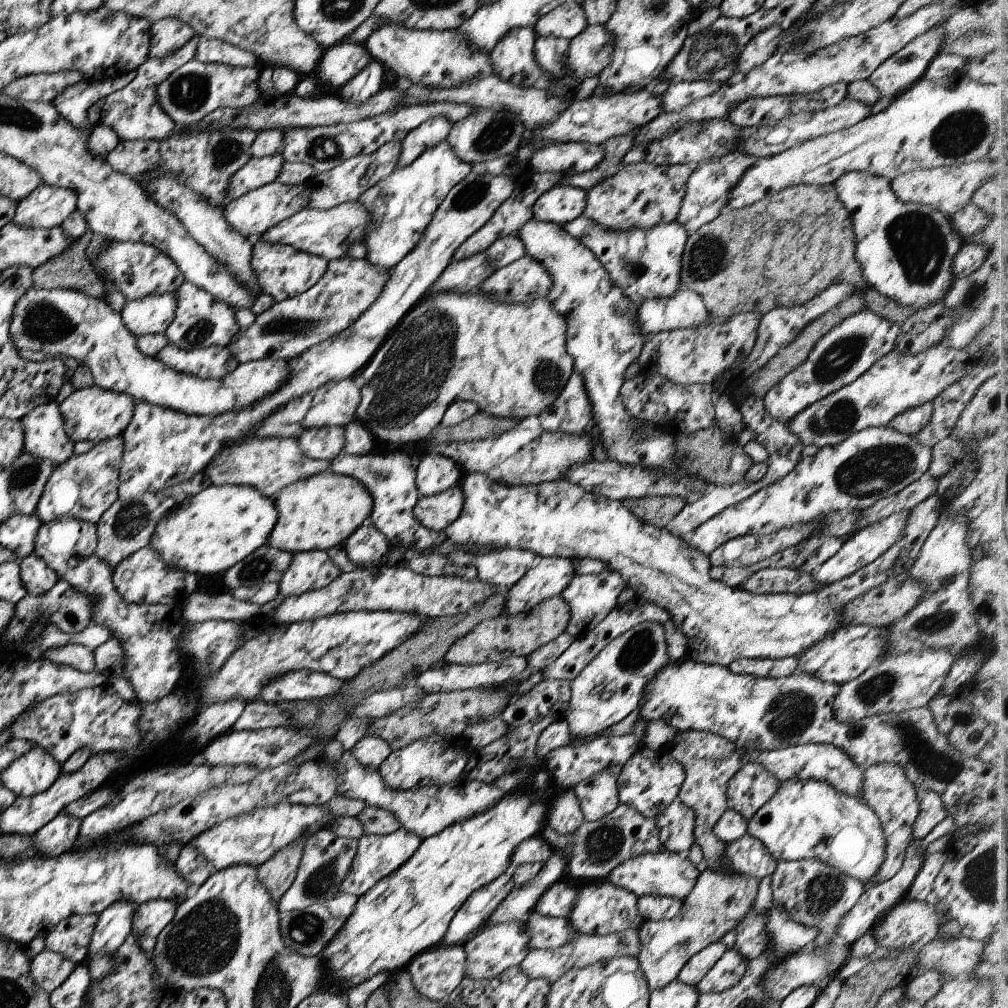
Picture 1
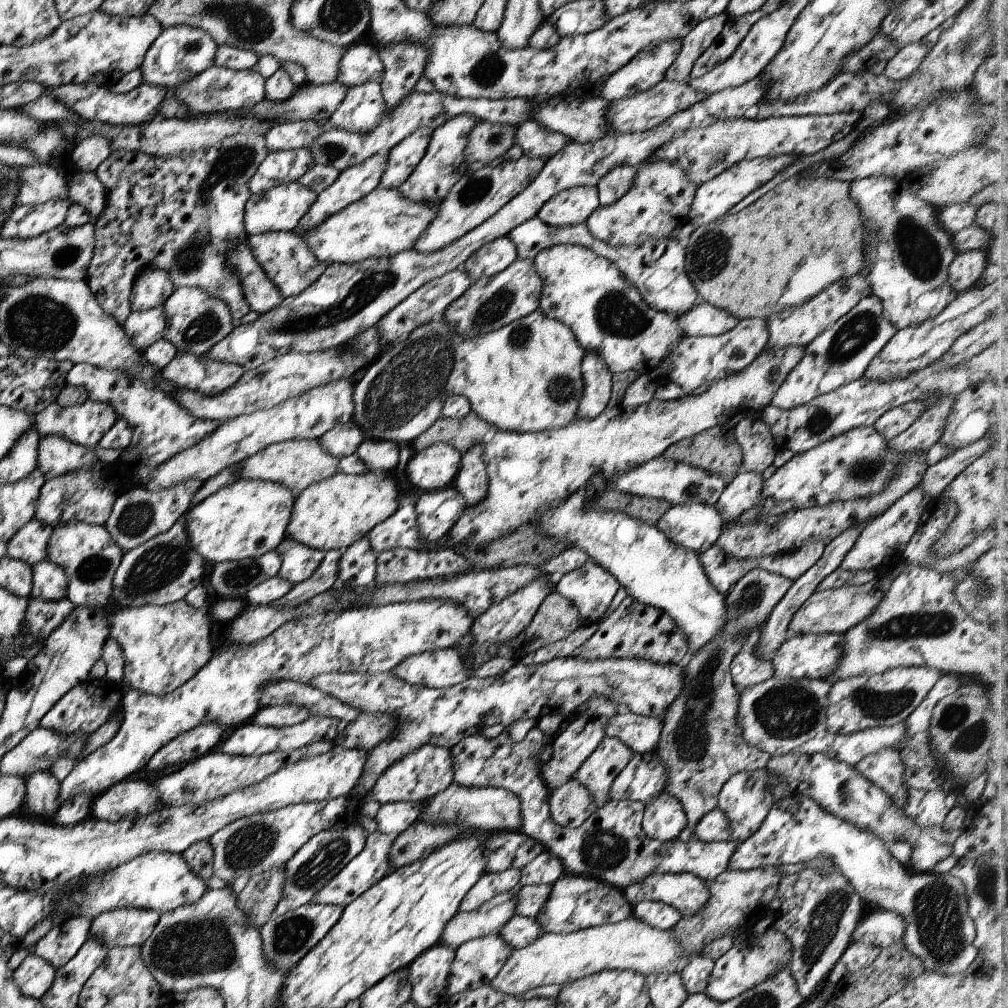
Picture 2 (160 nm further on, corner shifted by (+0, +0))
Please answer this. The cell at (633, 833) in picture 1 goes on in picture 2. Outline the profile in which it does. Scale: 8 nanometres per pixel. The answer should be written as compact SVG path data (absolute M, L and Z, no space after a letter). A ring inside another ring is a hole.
M537 720L535 726L533 726L523 737L521 742L514 743L508 740L508 736L505 732L501 733L499 736L493 737L492 739L485 738L481 733L475 733L471 736L462 738L457 744L454 744L448 752L450 753L450 767L452 770L452 782L457 786L463 788L473 788L473 787L502 787L507 790L510 790L513 794L517 795L518 801L520 802L520 813L522 816L522 833L529 835L531 838L534 838L538 843L544 845L545 850L548 851L549 854L552 854L555 858L560 859L560 863L564 868L565 872L571 873L572 875L579 875L582 877L589 877L600 880L602 882L606 882L611 886L617 887L618 889L623 890L627 888L630 884L635 884L640 880L643 880L646 876L654 875L657 873L689 873L693 876L701 878L704 881L712 881L718 874L727 870L726 866L728 863L728 858L731 856L731 853L736 849L736 846L739 843L734 843L734 841L711 841L711 842L703 842L699 839L695 838L695 836L691 836L688 838L687 842L682 842L679 839L670 840L669 842L661 842L657 839L650 839L643 834L641 830L640 820L642 819L642 808L644 804L642 802L630 801L630 800L618 800L611 801L607 800L606 803L603 803L598 809L595 809L576 829L568 829L567 827L560 827L558 824L553 822L553 819L550 817L550 813L547 809L547 795L550 790L546 787L546 784L542 781L540 777L540 764L534 761L534 754L543 746L544 738L543 738L543 729L541 726L542 720Z

